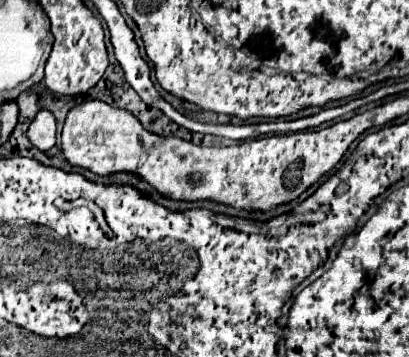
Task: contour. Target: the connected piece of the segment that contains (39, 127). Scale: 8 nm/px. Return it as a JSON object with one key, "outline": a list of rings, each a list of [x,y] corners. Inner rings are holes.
{"outline":[[[40,110],[28,130],[30,142],[38,150],[50,150],[56,144],[56,120],[48,110]]]}

